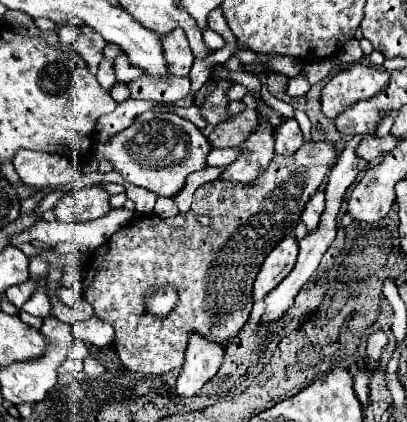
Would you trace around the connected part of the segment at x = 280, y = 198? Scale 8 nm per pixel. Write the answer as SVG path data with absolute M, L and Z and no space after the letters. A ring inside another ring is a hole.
M305 142L291 156L275 154L275 160L271 160L267 172L255 180L255 184L243 186L223 180L203 184L195 190L189 212L179 212L167 220L161 220L157 214L139 216L115 232L99 252L91 254L85 264L83 278L85 298L95 308L95 316L115 328L115 350L123 366L143 374L165 374L181 368L191 332L203 332L203 336L209 340L227 344L251 314L251 284L259 272L259 266L299 222L309 196L317 192L325 174L337 160L339 150L333 146L333 142ZM163 284L171 284L179 292L179 304L171 316L167 316L167 320L147 316L143 308L143 296L151 288L161 288Z

